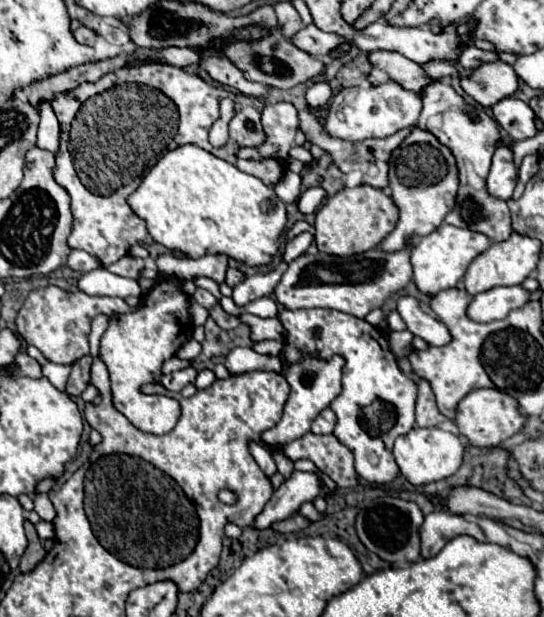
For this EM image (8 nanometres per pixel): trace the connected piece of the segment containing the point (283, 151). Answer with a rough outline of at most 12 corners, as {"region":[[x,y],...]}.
{"region":[[291,103],[267,105],[257,149],[243,147],[243,159],[285,161],[295,141],[299,117]]}

